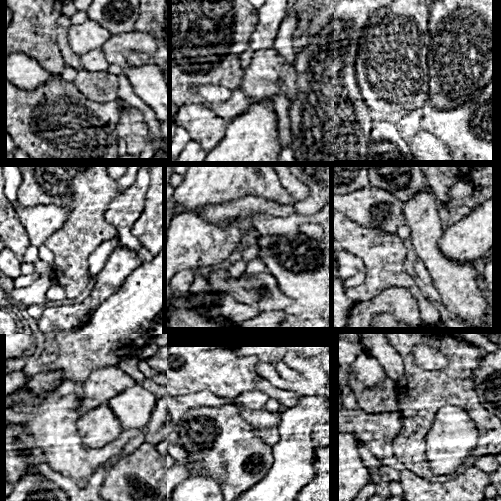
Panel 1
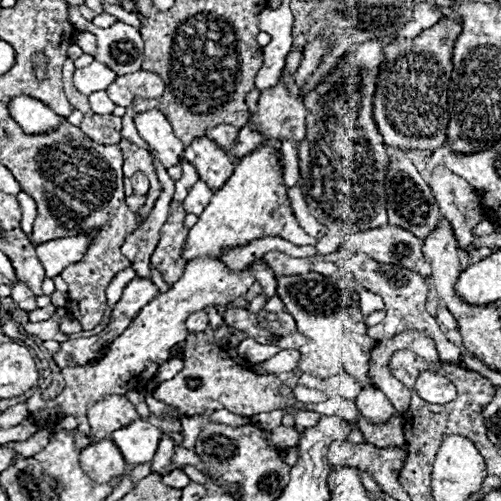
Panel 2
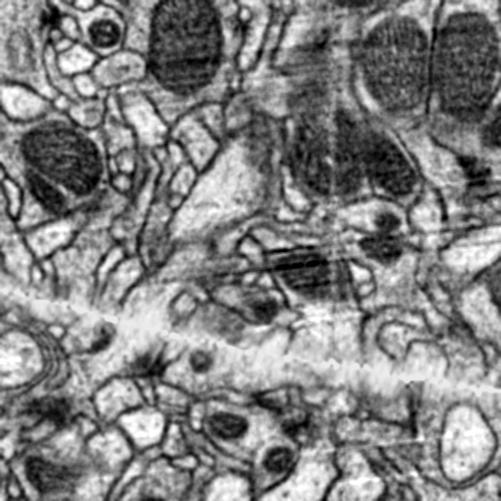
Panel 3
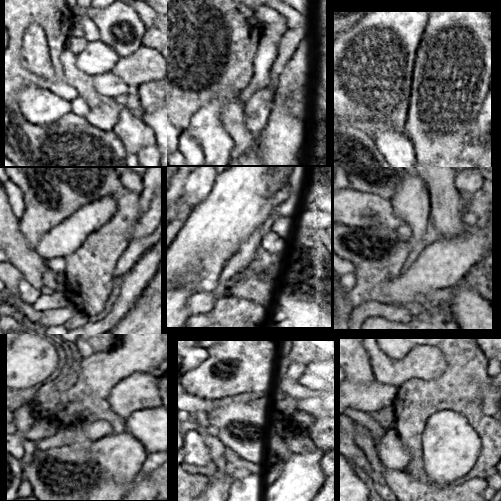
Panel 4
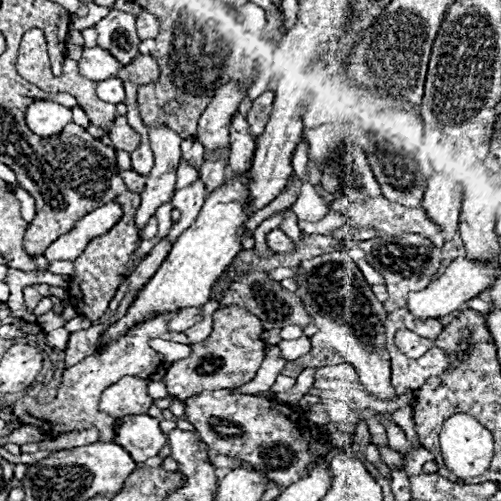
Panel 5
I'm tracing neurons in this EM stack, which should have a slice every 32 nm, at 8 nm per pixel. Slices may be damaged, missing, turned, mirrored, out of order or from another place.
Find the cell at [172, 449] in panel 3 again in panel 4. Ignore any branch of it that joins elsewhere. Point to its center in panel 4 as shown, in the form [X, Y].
[197, 453]

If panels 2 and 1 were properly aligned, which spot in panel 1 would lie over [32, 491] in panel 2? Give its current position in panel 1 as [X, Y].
[26, 458]

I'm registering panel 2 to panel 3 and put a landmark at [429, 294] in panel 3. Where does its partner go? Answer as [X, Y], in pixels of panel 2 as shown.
[439, 323]

